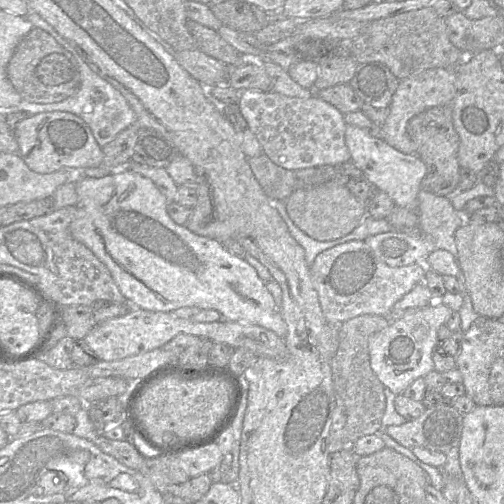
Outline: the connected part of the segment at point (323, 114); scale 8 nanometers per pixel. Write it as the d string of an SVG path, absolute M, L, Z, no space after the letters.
M239 89L240 111L248 128L260 142L263 152L276 165L291 171L337 166L351 161L345 142L346 123L342 112L324 101L317 94L302 99L270 91Z

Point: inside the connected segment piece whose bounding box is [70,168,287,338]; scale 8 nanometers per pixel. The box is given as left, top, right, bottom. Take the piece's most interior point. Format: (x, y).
(160, 266)

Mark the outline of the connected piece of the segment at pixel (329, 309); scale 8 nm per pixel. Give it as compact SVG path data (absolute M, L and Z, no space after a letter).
M352 240L318 254L310 266L313 286L318 293L323 315L328 322L338 324L360 316L378 315L389 317L395 304L417 284L425 281L427 267L424 263L413 263L406 266L392 267L380 260L364 240Z

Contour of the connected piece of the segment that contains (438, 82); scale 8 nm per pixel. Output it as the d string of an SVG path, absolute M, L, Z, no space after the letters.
M432 68L401 79L389 106L390 113L382 126L384 140L395 149L416 154L416 146L407 132L409 120L416 114L435 106L451 104L456 94L456 71L451 68Z

